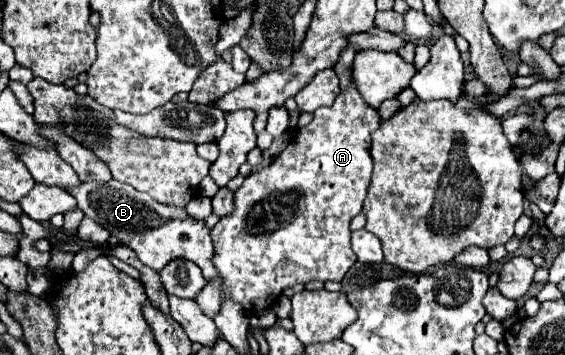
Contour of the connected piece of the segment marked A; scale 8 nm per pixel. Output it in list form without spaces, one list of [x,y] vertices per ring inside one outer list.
[[[353,76],[349,86],[335,98],[335,104],[315,110],[313,116],[315,118],[305,128],[297,130],[295,138],[273,160],[271,166],[245,178],[243,186],[235,192],[235,210],[215,224],[211,236],[217,256],[213,262],[221,272],[221,282],[207,282],[207,286],[197,296],[199,308],[209,318],[217,314],[221,292],[233,296],[233,300],[237,300],[247,314],[257,314],[259,310],[269,308],[285,288],[293,284],[307,284],[311,280],[341,282],[347,270],[355,264],[357,258],[351,252],[349,222],[361,212],[367,188],[371,184],[371,132],[381,126],[381,118],[377,110],[369,108],[369,104],[361,100]]]

